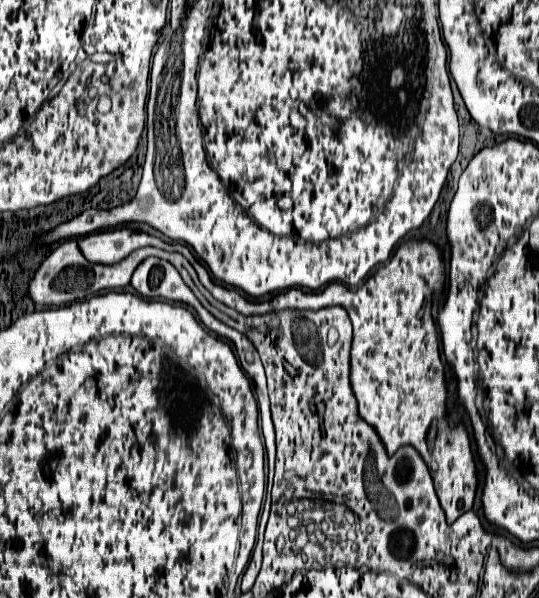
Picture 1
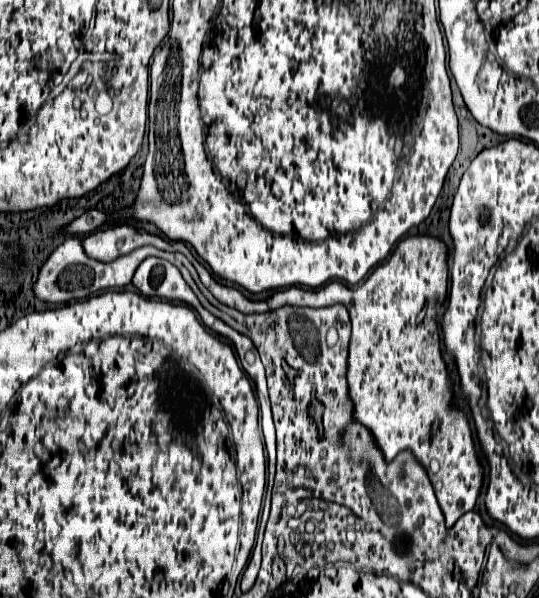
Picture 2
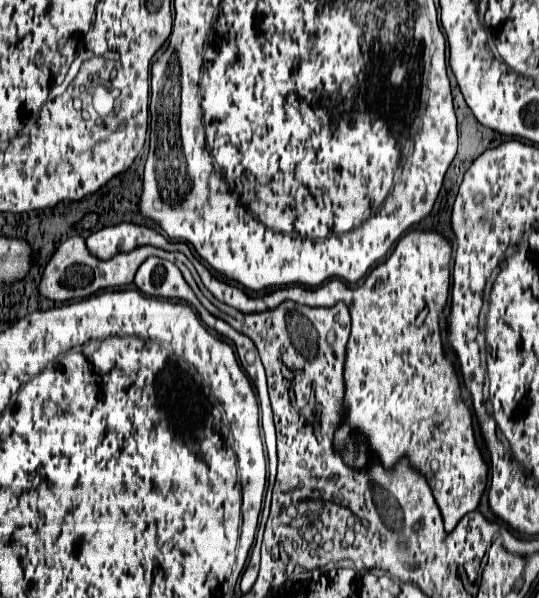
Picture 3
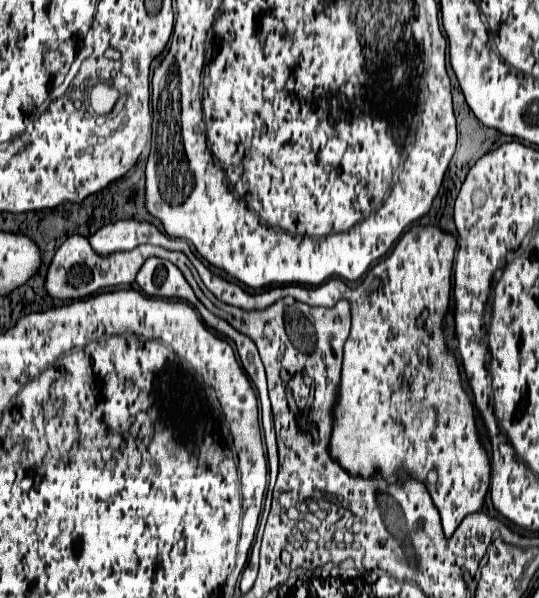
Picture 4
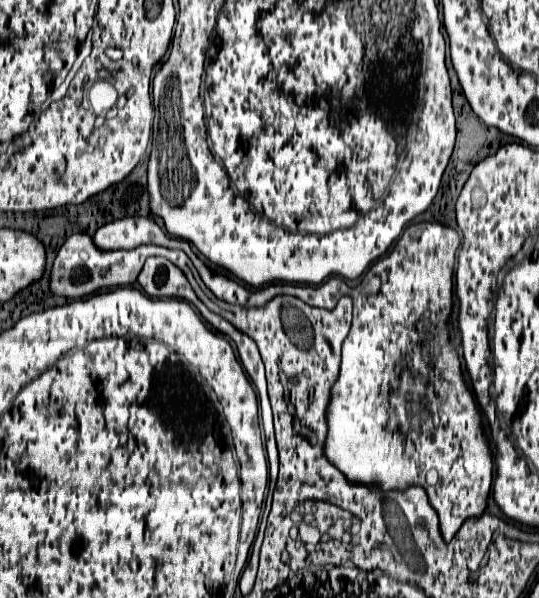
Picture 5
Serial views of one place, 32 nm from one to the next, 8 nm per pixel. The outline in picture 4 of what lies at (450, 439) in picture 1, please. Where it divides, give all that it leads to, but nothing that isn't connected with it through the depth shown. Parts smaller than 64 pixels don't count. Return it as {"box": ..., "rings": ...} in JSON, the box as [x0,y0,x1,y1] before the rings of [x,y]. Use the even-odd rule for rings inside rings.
{"box":[90,220,490,538],"rings":[[[146,220],[106,224],[90,236],[90,244],[98,254],[132,250],[140,244],[180,250],[192,260],[204,286],[218,300],[244,310],[266,308],[284,296],[292,296],[308,306],[328,308],[342,298],[350,300],[352,323],[344,344],[340,396],[334,404],[336,418],[332,418],[328,454],[352,476],[368,478],[380,474],[388,482],[402,482],[402,470],[414,480],[426,482],[428,470],[434,468],[438,482],[428,486],[428,492],[440,512],[446,538],[456,532],[464,516],[482,510],[490,486],[490,458],[476,428],[474,404],[462,388],[460,368],[456,356],[450,354],[446,346],[442,328],[450,306],[452,264],[458,246],[456,234],[444,232],[438,226],[408,228],[394,250],[380,260],[356,288],[346,286],[340,278],[332,278],[316,288],[288,284],[258,294],[250,294],[242,286],[212,274],[208,266],[194,256],[186,240],[170,238]],[[422,312],[428,312],[428,318],[424,326],[418,328]],[[404,380],[410,382],[410,388],[402,386]],[[450,430],[454,432],[452,436],[448,436]]]}

